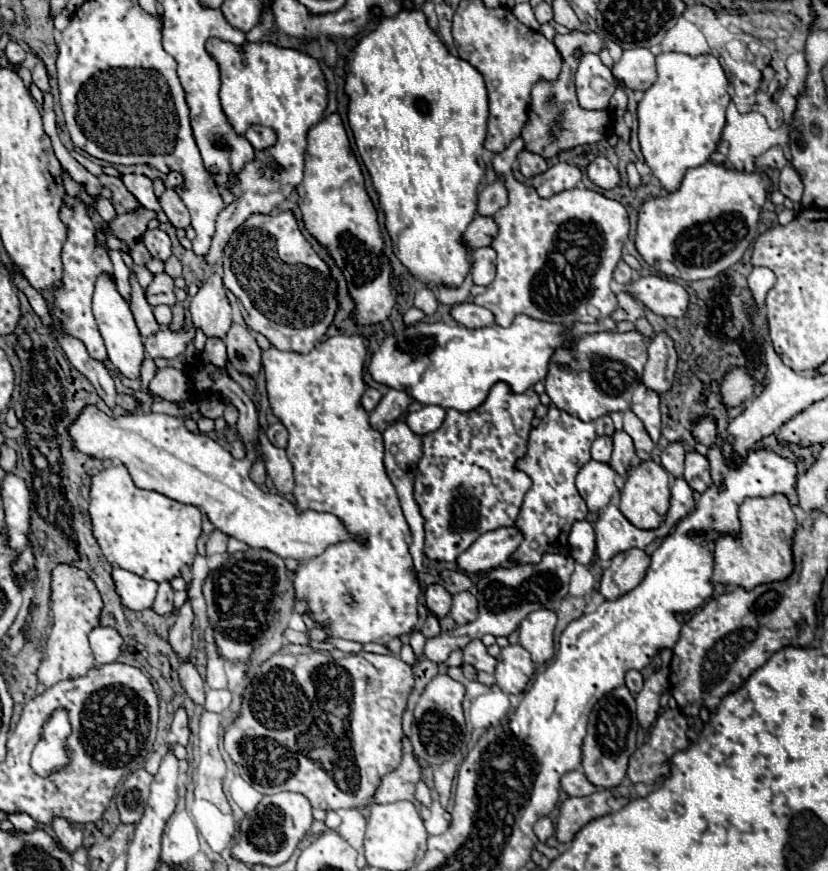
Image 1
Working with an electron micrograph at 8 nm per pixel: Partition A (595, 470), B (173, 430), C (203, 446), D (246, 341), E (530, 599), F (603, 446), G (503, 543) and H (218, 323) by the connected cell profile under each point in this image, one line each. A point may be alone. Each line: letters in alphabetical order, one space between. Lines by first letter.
A
B C
D
E
F
G
H

